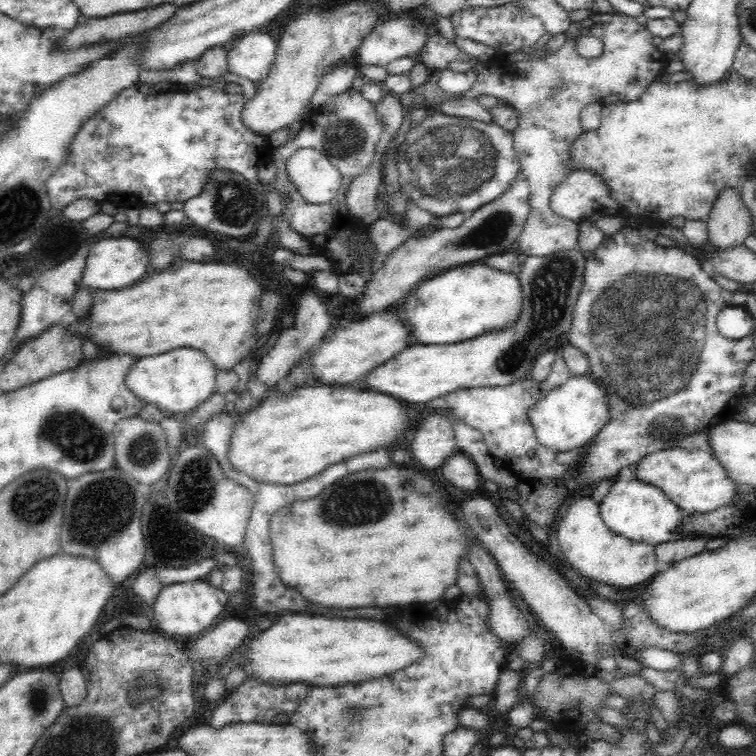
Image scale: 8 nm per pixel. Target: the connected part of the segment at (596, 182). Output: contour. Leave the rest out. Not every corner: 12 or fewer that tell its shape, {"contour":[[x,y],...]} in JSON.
{"contour":[[571,170],[550,208],[578,223],[623,214],[604,179]]}

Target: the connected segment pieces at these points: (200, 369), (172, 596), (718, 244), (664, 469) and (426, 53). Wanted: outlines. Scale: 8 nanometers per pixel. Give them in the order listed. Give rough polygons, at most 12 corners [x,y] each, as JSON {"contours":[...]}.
{"contours":[[[186,347],[137,359],[124,381],[179,418],[216,392],[217,368]],[[200,579],[161,586],[152,623],[165,637],[197,638],[229,595]],[[724,188],[706,218],[706,244],[740,246],[752,219],[738,191]],[[708,429],[647,454],[634,475],[690,515],[739,502]],[[430,34],[420,61],[436,72],[476,60],[441,34]]]}

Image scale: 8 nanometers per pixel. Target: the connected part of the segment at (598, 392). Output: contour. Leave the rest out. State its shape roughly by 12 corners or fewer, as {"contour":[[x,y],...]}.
{"contour":[[571,375],[528,410],[540,444],[587,445],[610,420],[592,377]]}

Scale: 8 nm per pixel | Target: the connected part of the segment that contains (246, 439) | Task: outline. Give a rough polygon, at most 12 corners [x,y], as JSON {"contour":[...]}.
{"contour":[[322,384],[237,415],[226,455],[296,484],[390,446],[400,401]]}

